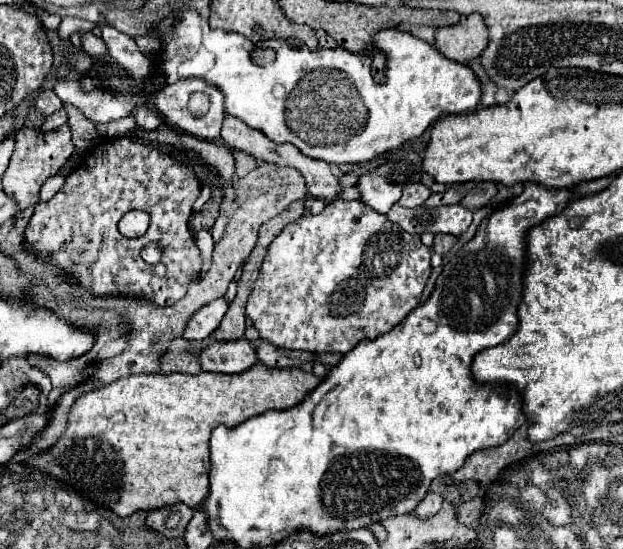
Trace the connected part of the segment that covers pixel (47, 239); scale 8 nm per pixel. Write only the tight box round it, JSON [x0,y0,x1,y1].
[25,138,203,306]

